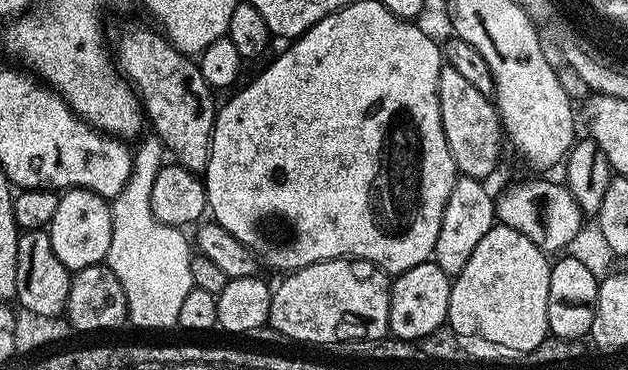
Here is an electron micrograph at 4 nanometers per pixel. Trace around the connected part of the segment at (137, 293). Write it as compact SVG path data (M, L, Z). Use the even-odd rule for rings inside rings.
M143 135L138 149L133 149L134 161L128 182L110 204L112 242L108 246L105 263L112 274L120 278L120 286L124 286L131 325L173 329L180 318L180 305L195 288L190 265L192 244L183 229L160 222L160 218L152 212L152 182L156 182L156 174L160 174L164 163L164 145L157 135L149 135Z

